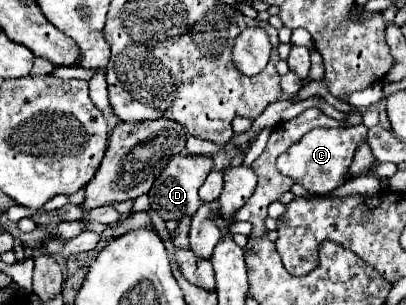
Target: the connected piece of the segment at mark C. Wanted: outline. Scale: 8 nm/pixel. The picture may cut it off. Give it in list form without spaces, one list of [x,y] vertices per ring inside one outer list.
[[[356,126],[356,128],[314,128],[308,134],[302,136],[300,142],[292,144],[276,162],[278,170],[284,176],[290,176],[294,182],[302,184],[308,192],[326,196],[334,188],[346,182],[348,168],[352,164],[354,152],[358,144],[366,138],[366,128]]]

